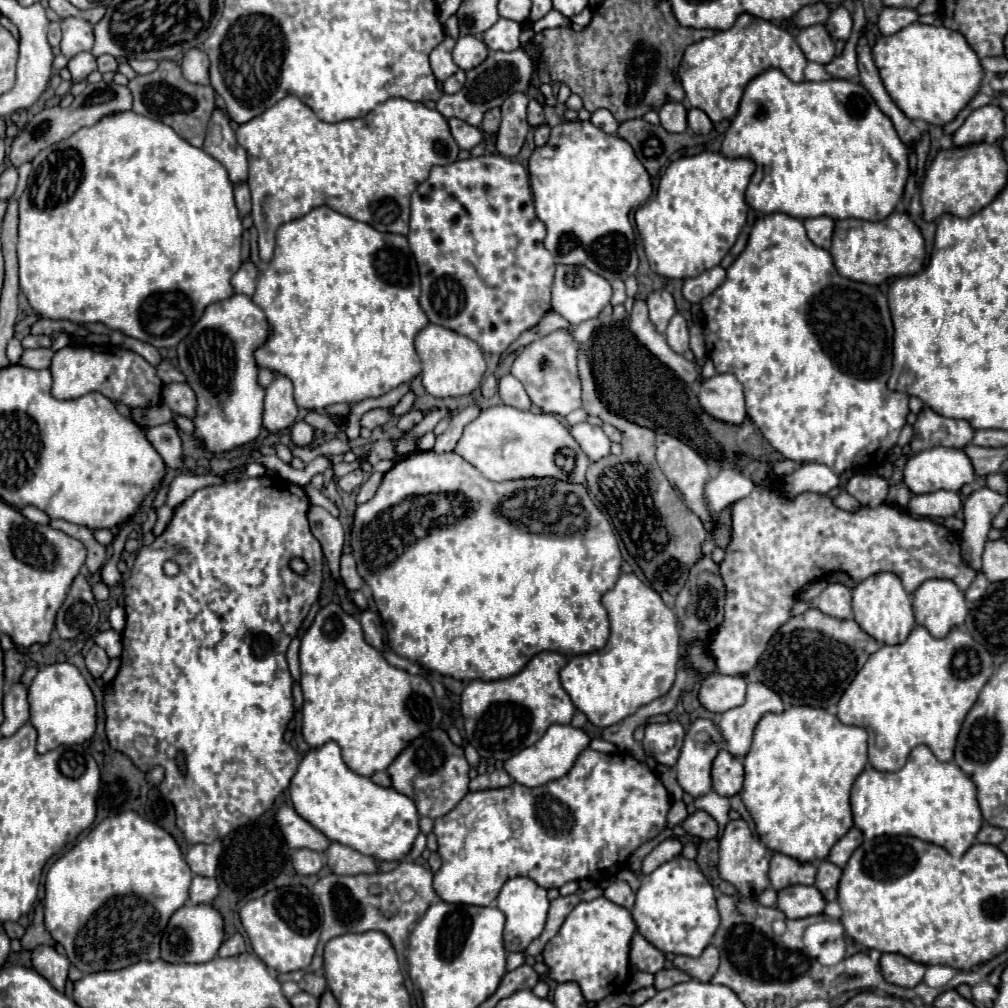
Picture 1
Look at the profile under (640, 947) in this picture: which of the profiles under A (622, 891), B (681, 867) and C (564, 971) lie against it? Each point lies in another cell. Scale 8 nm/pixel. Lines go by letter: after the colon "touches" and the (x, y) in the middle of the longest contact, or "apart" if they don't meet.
A: apart
B: touches (650, 943)
C: touches (628, 950)

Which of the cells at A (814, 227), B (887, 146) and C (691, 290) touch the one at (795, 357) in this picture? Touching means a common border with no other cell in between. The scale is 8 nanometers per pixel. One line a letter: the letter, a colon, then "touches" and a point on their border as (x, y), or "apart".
A: touches (810, 239)
B: touches (783, 213)
C: touches (715, 288)

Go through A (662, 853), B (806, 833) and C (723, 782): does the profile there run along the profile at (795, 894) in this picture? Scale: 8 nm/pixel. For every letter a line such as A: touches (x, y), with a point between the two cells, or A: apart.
A: apart
B: apart
C: apart

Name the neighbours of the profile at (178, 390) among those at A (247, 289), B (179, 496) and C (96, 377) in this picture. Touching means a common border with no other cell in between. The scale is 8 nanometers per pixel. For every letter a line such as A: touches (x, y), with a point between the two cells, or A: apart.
A: apart
B: apart
C: touches (161, 393)

